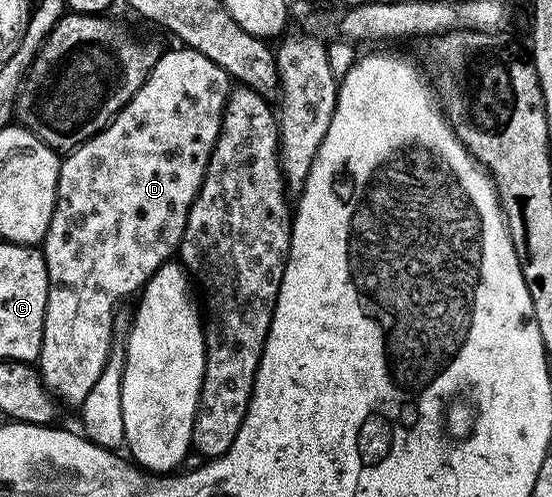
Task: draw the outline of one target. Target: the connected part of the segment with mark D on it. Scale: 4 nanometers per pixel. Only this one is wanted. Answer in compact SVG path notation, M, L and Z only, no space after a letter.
M190 48L178 49L167 50L164 54L162 51L156 57L155 64L151 67L145 84L141 84L138 92L108 122L107 127L87 139L86 142L78 143L74 147L75 151L68 158L64 157L59 163L59 183L55 193L53 216L47 234L41 243L43 259L47 265L47 303L45 304L43 343L37 359L37 369L43 383L62 405L64 402L67 406L82 407L85 396L89 396L89 392L93 392L93 384L97 384L101 372L107 366L108 358L113 353L111 337L115 334L115 305L122 298L129 297L130 294L132 296L138 295L147 285L148 280L159 270L159 267L178 251L179 241L183 239L191 206L195 203L195 197L199 195L203 178L207 175L207 165L223 123L223 107L227 104L227 99L233 89L233 82L226 70L213 64L213 60L209 60L201 52Z

